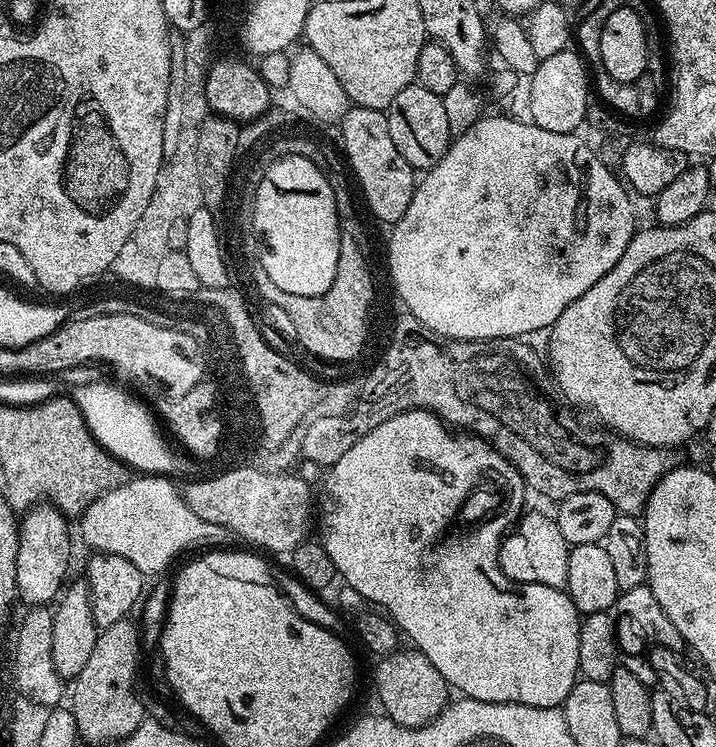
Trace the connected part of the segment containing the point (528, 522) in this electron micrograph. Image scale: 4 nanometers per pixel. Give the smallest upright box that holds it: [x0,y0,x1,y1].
[500,512,570,590]

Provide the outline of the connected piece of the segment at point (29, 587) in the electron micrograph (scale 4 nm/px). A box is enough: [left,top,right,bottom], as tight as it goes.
[16,502,72,606]

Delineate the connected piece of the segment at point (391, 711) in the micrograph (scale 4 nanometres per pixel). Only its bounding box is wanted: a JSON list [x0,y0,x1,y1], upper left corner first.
[376,650,450,728]

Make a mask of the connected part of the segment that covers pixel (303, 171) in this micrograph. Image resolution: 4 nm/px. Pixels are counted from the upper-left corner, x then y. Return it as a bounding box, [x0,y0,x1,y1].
[251,156,342,296]

